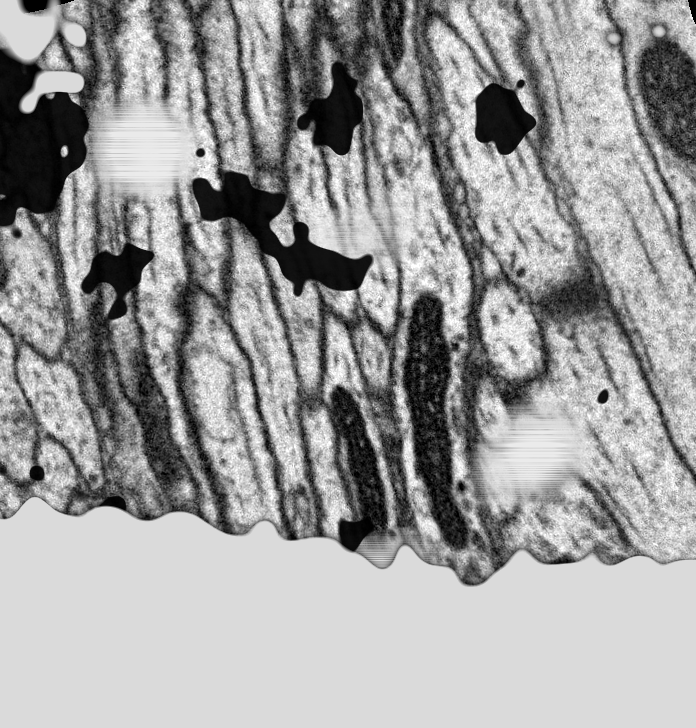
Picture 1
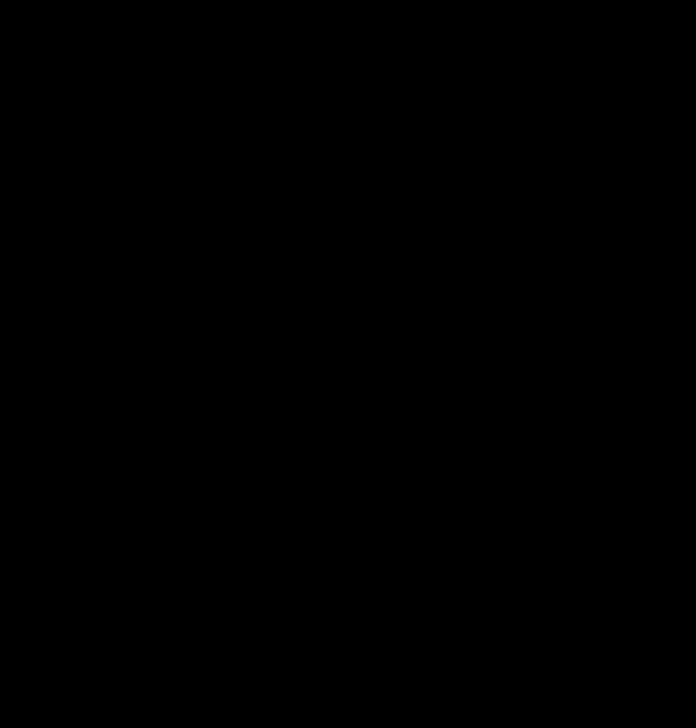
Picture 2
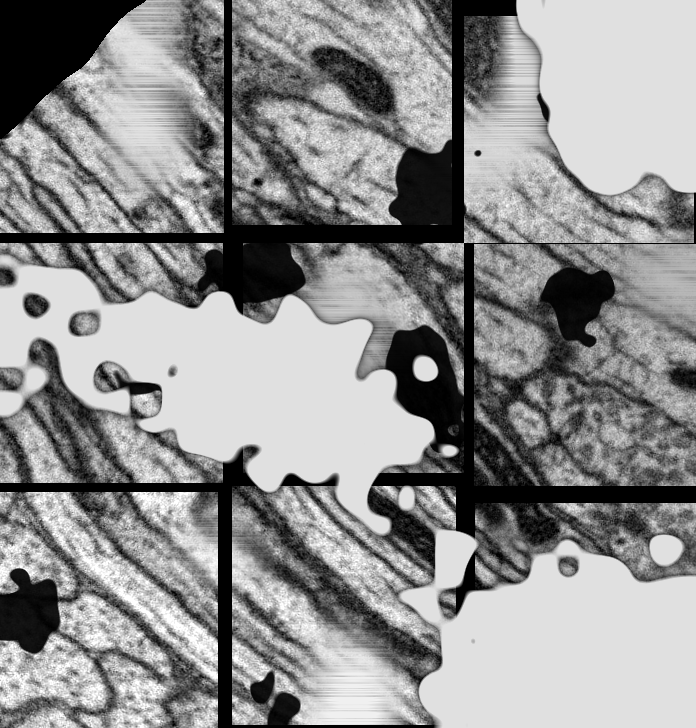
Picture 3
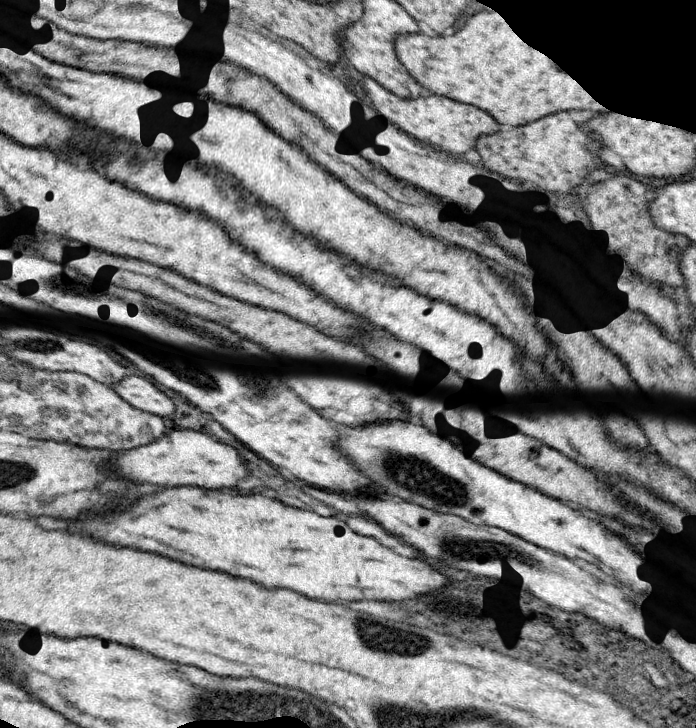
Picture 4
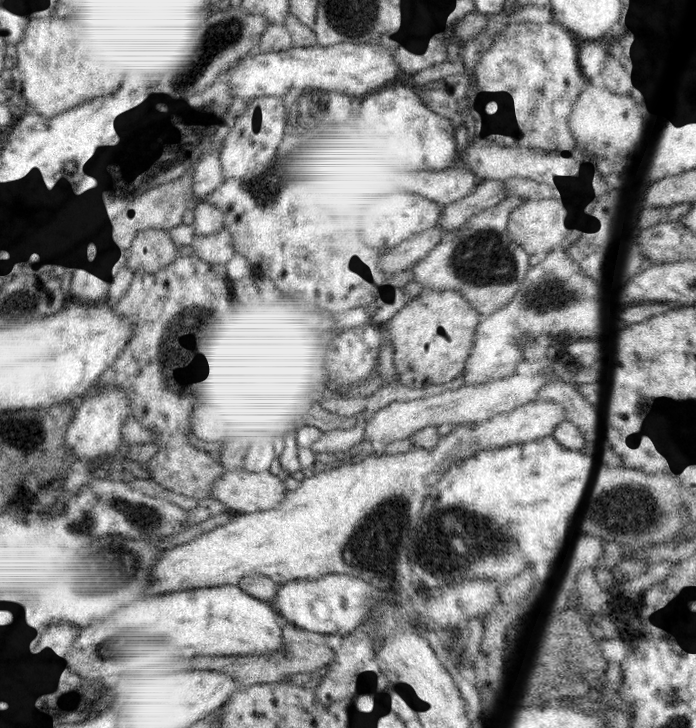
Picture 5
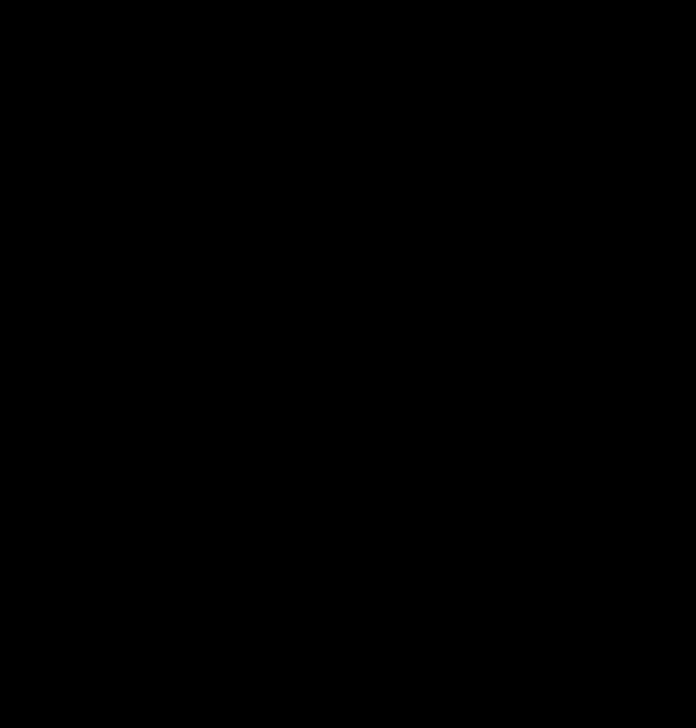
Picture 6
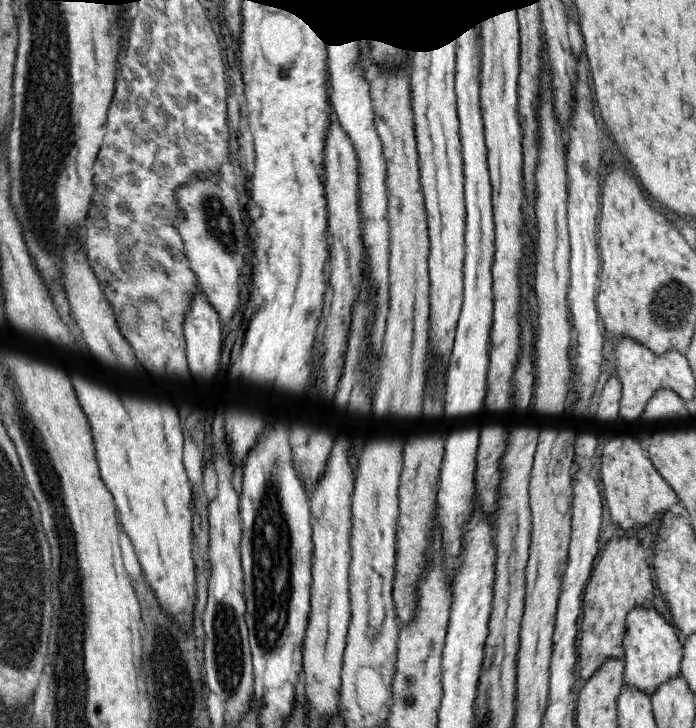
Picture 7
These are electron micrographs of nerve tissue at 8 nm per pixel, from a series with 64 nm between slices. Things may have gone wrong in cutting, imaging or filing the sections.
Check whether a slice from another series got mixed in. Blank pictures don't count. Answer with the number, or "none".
5

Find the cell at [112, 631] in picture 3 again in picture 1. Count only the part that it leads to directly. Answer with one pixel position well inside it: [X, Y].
[53, 391]

